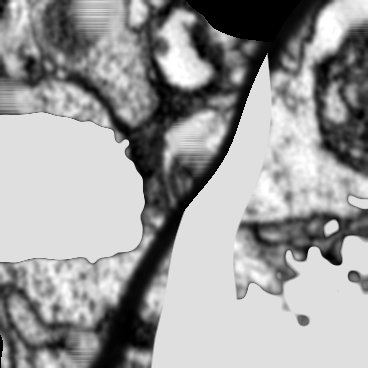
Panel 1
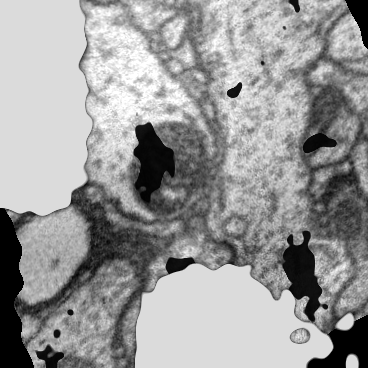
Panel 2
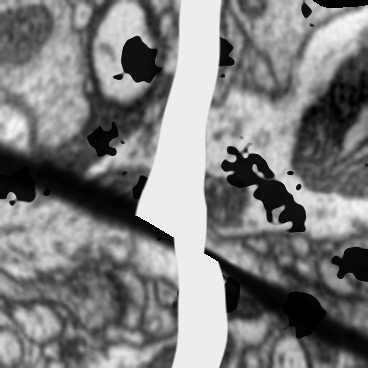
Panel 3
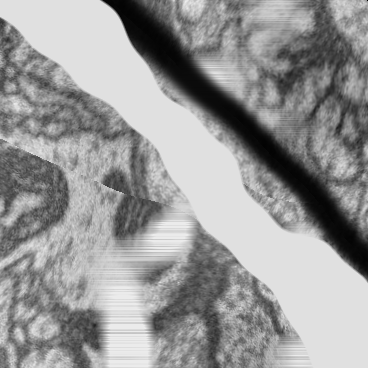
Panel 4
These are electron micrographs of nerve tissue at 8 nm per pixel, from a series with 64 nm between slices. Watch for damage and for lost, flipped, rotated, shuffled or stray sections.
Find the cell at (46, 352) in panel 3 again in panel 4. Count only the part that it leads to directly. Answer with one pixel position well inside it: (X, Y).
(367, 147)

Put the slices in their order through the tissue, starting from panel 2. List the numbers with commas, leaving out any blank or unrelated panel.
2, 3, 1, 4

